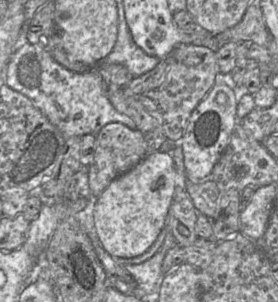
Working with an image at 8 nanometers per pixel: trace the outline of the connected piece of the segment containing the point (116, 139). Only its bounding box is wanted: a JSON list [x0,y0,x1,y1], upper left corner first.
[88,122,147,197]

